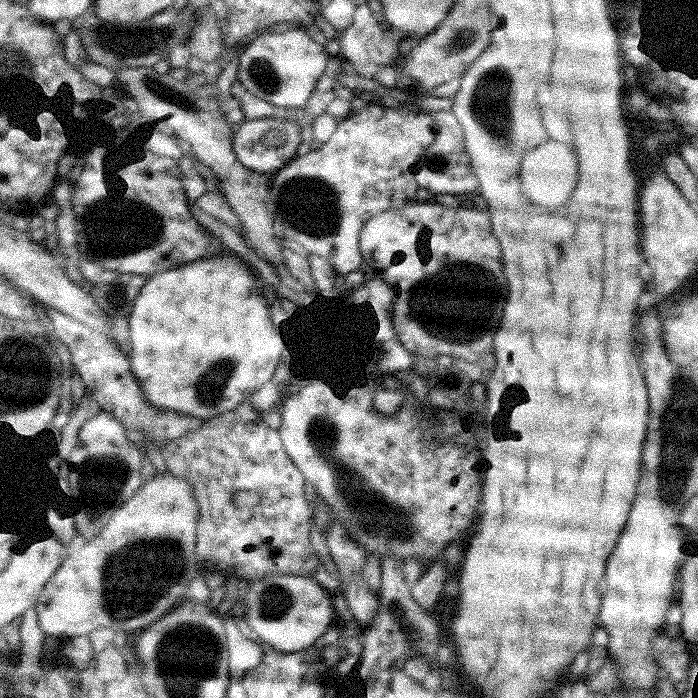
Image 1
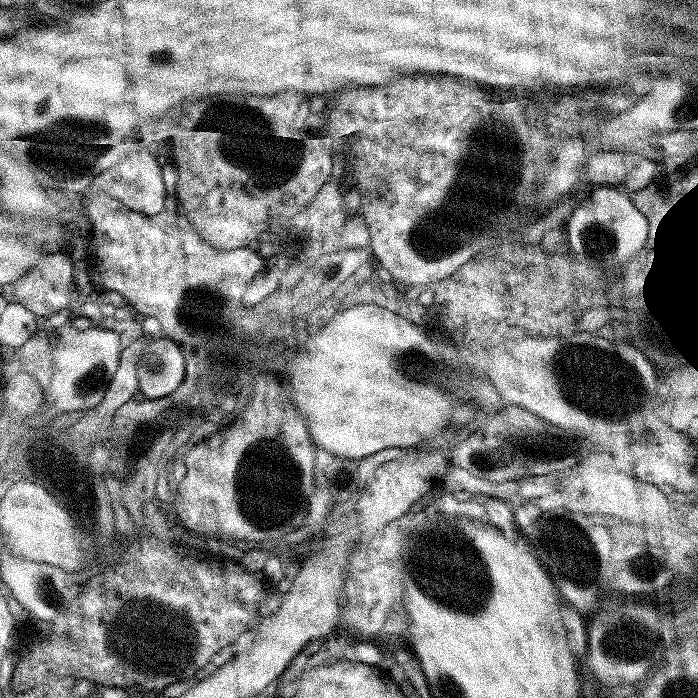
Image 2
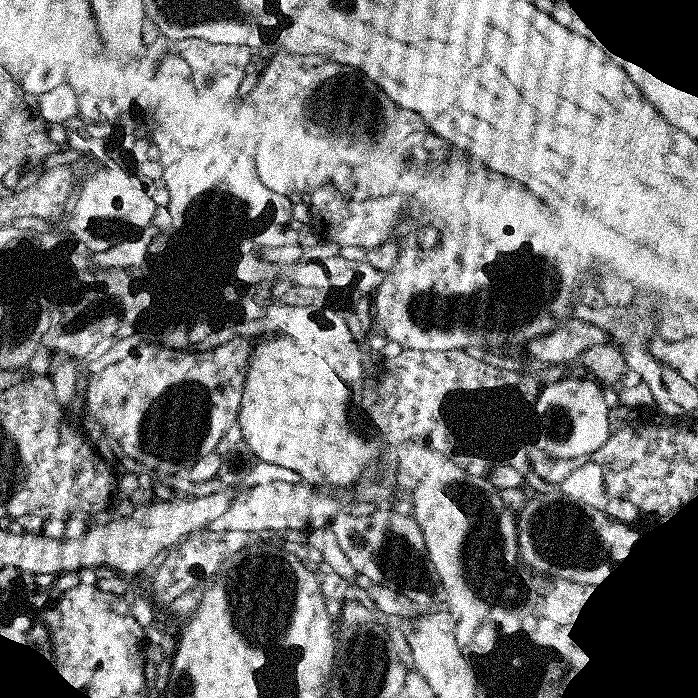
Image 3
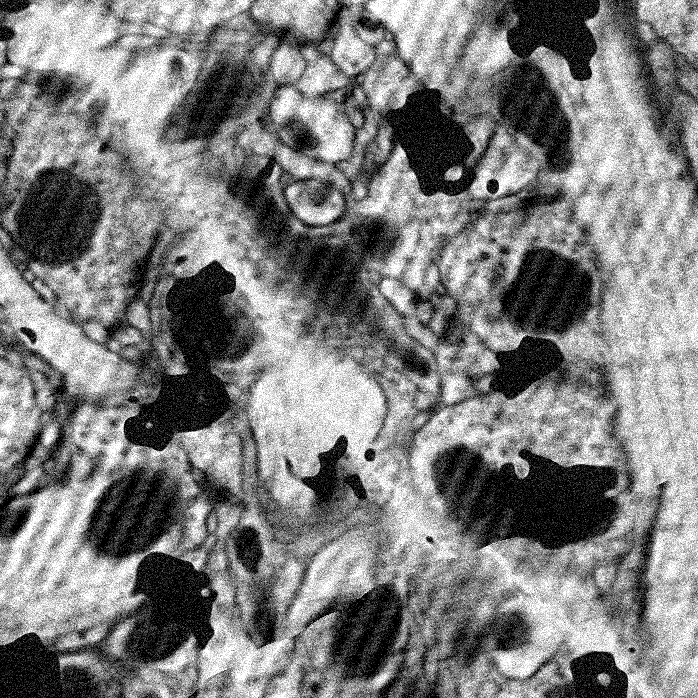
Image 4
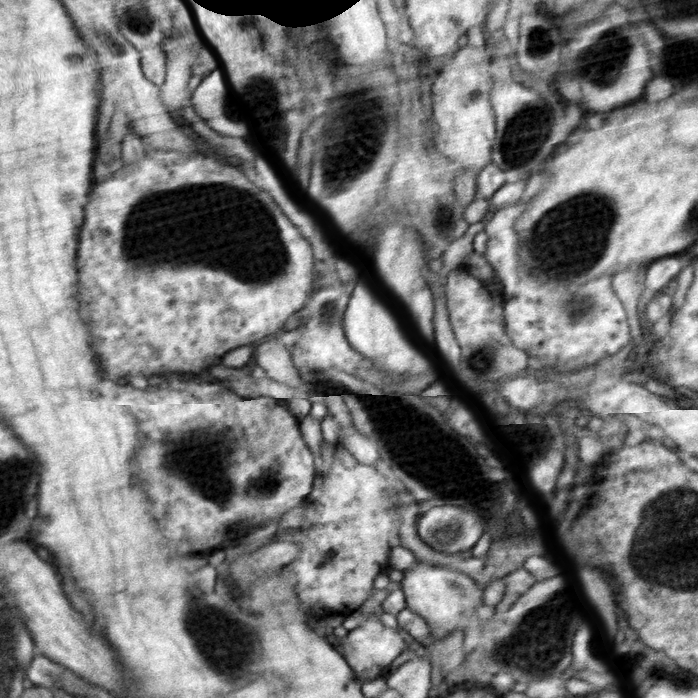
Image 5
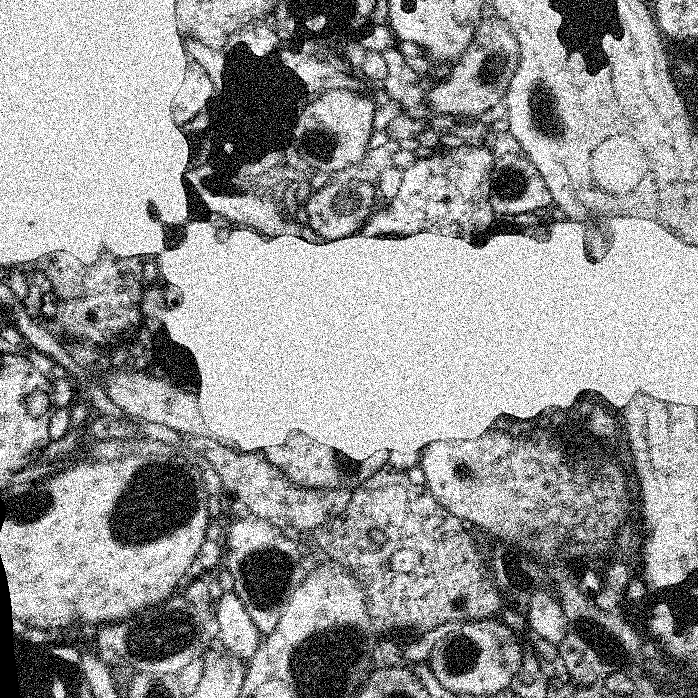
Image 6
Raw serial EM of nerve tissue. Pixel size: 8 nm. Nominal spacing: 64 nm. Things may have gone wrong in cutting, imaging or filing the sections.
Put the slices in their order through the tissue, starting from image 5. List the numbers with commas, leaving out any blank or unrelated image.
5, 4, 2, 3, 1, 6

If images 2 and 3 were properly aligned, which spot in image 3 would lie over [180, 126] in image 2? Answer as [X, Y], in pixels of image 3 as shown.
[314, 70]

